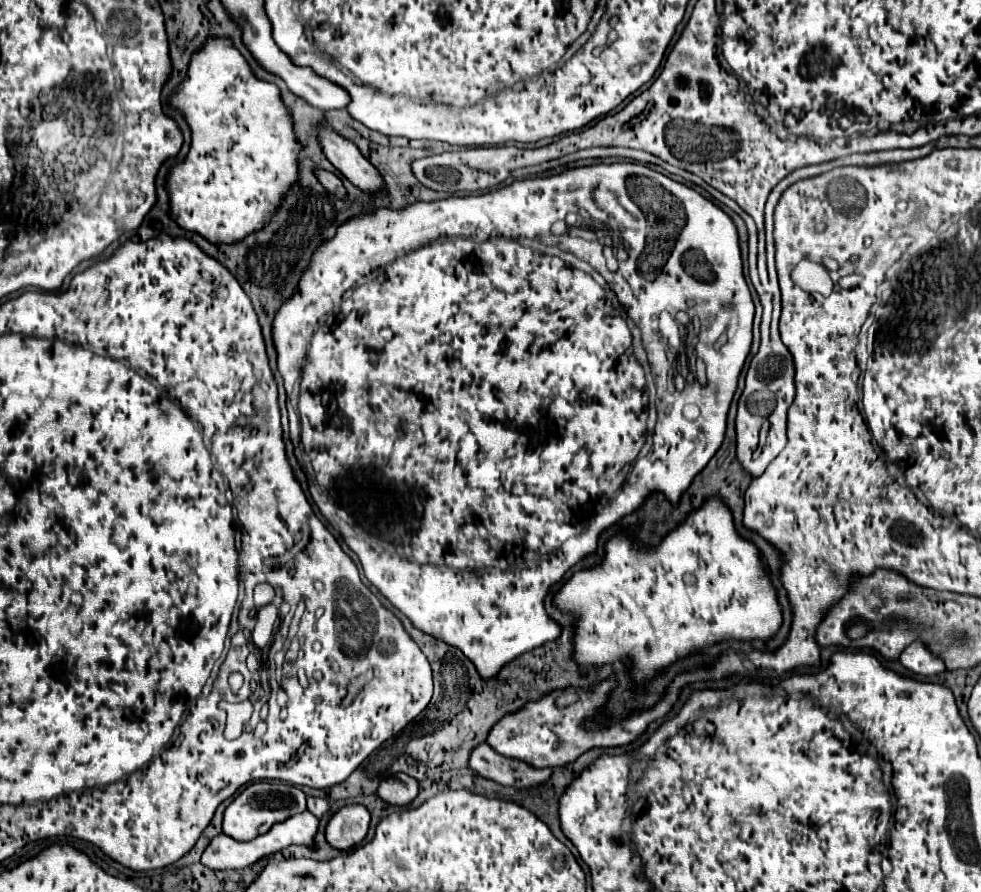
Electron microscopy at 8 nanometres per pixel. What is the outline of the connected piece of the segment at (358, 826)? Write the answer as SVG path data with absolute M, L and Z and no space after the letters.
M350 804L334 812L326 824L326 840L338 850L350 850L366 838L370 812L360 804Z

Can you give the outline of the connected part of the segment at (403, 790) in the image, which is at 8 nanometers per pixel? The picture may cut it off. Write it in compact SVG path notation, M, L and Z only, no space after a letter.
M398 776L382 778L376 794L384 802L388 802L388 804L406 806L406 804L410 804L416 798L416 794L418 794L418 782L412 776L404 776L404 782Z

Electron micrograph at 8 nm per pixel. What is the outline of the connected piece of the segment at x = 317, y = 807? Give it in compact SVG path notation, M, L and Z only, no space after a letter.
M308 798L308 812L312 812L316 818L320 818L328 810L326 798Z

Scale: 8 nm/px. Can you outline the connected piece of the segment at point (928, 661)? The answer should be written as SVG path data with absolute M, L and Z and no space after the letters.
M914 640L912 644L908 644L908 648L902 650L900 662L914 674L922 674L922 676L936 676L946 670L942 658L934 654L922 640Z

